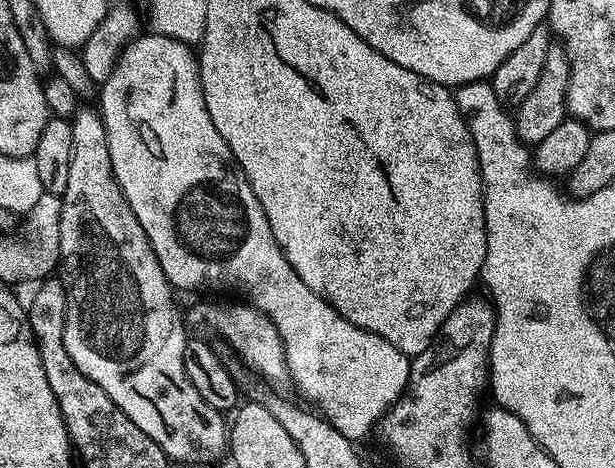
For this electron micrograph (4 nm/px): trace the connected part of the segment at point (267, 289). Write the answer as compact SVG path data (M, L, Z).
M150 32L149 37L145 36L138 36L137 40L132 41L121 52L117 66L100 86L99 102L101 101L101 107L99 107L99 114L102 121L105 122L107 143L111 151L113 177L119 183L131 211L135 211L135 219L139 219L139 223L163 267L165 278L177 291L181 291L181 289L238 289L245 296L242 298L257 309L262 316L268 317L269 322L277 328L281 336L281 345L285 349L285 368L288 376L290 378L293 376L298 391L310 401L306 402L310 406L316 407L321 416L331 423L331 427L335 427L335 431L339 431L354 443L360 442L360 437L365 436L369 427L372 424L374 426L384 416L385 410L394 405L404 393L405 384L409 382L410 358L401 353L399 347L387 343L387 339L366 329L355 327L355 323L343 319L343 315L339 315L339 311L335 311L335 307L331 307L323 298L315 295L315 291L311 291L311 287L307 287L307 283L303 283L303 279L299 279L295 267L291 267L291 263L287 263L287 255L283 255L279 243L275 243L275 235L271 235L271 223L267 223L267 215L263 215L263 207L259 207L259 199L255 199L255 191L251 191L247 179L241 173L241 168L237 166L236 159L231 155L231 147L227 147L223 135L219 135L219 131L215 131L215 123L211 123L211 115L207 115L207 103L203 99L201 90L201 71L194 50L185 42L162 37L160 33Z

